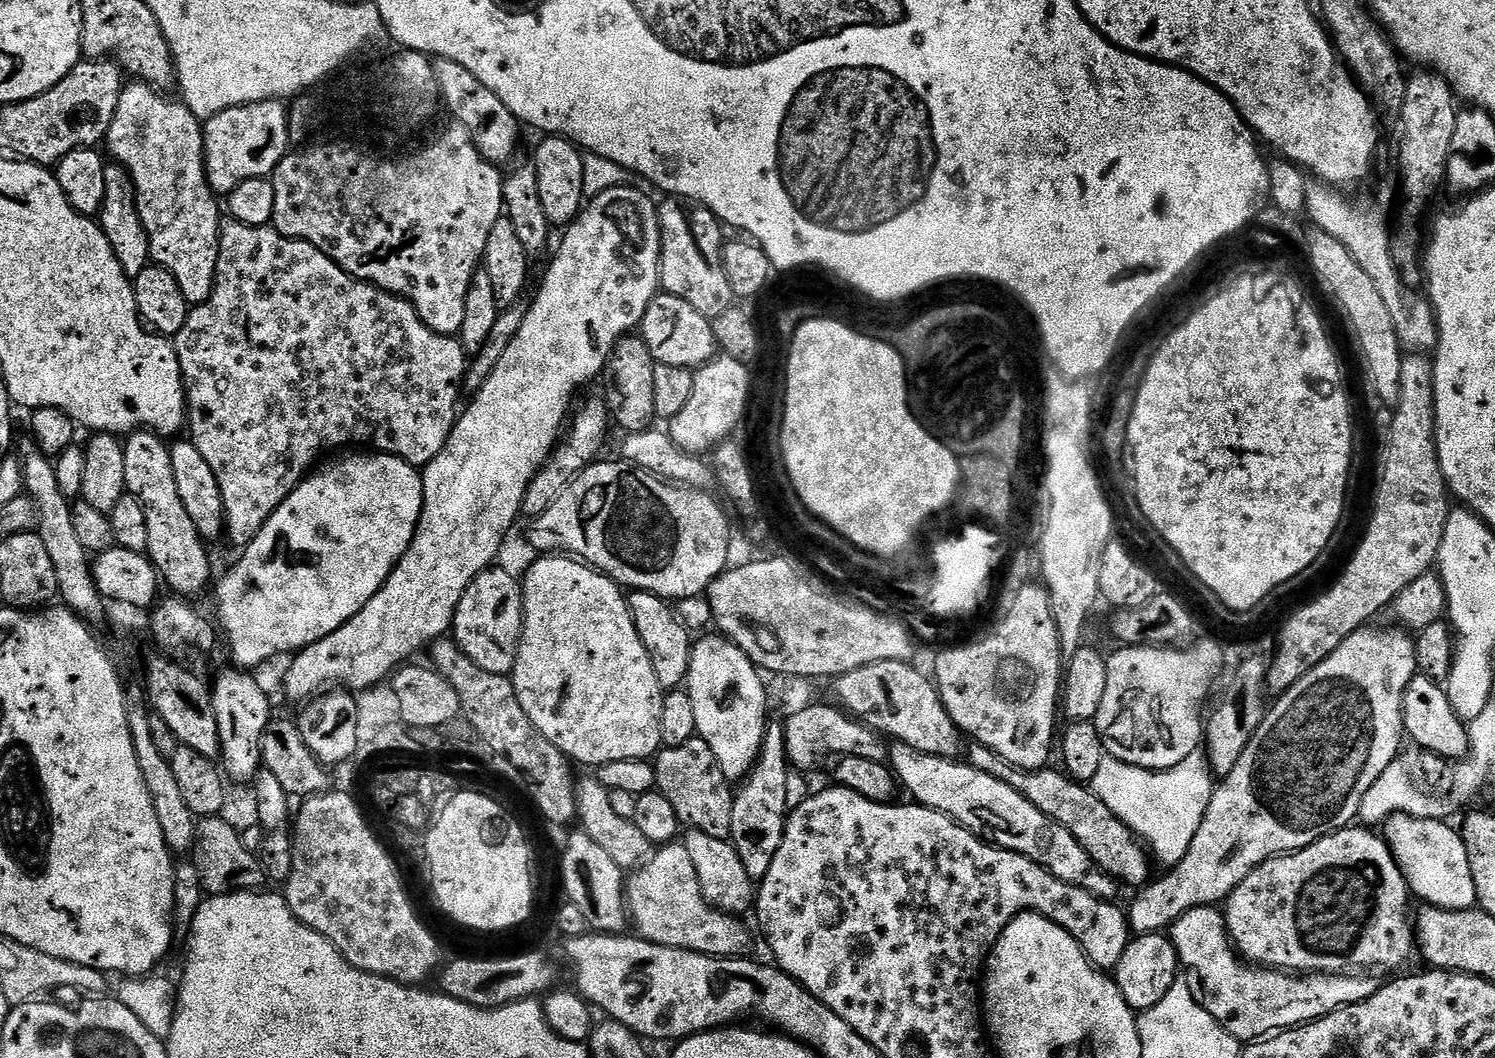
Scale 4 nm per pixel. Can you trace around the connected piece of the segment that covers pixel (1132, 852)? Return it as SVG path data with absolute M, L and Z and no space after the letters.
M975 742L969 745L969 748L968 745L966 748L967 763L973 768L982 770L982 774L990 774L1006 782L1031 804L1038 806L1042 814L1058 822L1058 826L1066 826L1066 830L1070 830L1070 834L1078 838L1082 850L1090 854L1093 864L1097 864L1105 874L1121 885L1129 884L1132 890L1149 883L1149 849L1110 811L1106 802L1102 802L1102 798L1092 793L1091 787L1073 780L1063 771L1055 772L1052 766L1042 767L1036 772L1023 772L1022 769L1013 768L1011 764L1006 763L998 754L994 754L994 750Z

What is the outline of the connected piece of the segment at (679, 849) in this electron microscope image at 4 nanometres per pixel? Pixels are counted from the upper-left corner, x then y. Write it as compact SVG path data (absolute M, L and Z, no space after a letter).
M682 842L657 847L626 880L626 903L631 923L643 939L707 956L744 958L752 948L752 936L743 919L733 918L706 902L690 853Z

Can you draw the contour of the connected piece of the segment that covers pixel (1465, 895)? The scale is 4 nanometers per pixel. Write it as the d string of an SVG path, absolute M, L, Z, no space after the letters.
M1392 816L1384 821L1382 835L1392 857L1398 862L1408 883L1409 893L1425 905L1446 910L1477 907L1474 878L1470 874L1470 858L1466 854L1463 835L1442 820L1414 816Z

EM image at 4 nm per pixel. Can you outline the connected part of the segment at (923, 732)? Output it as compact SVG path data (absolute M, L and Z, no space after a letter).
M878 662L835 677L836 696L841 700L839 703L855 719L893 741L914 746L914 750L922 750L926 754L959 757L962 752L960 729L950 718L935 683L912 666L908 662Z

